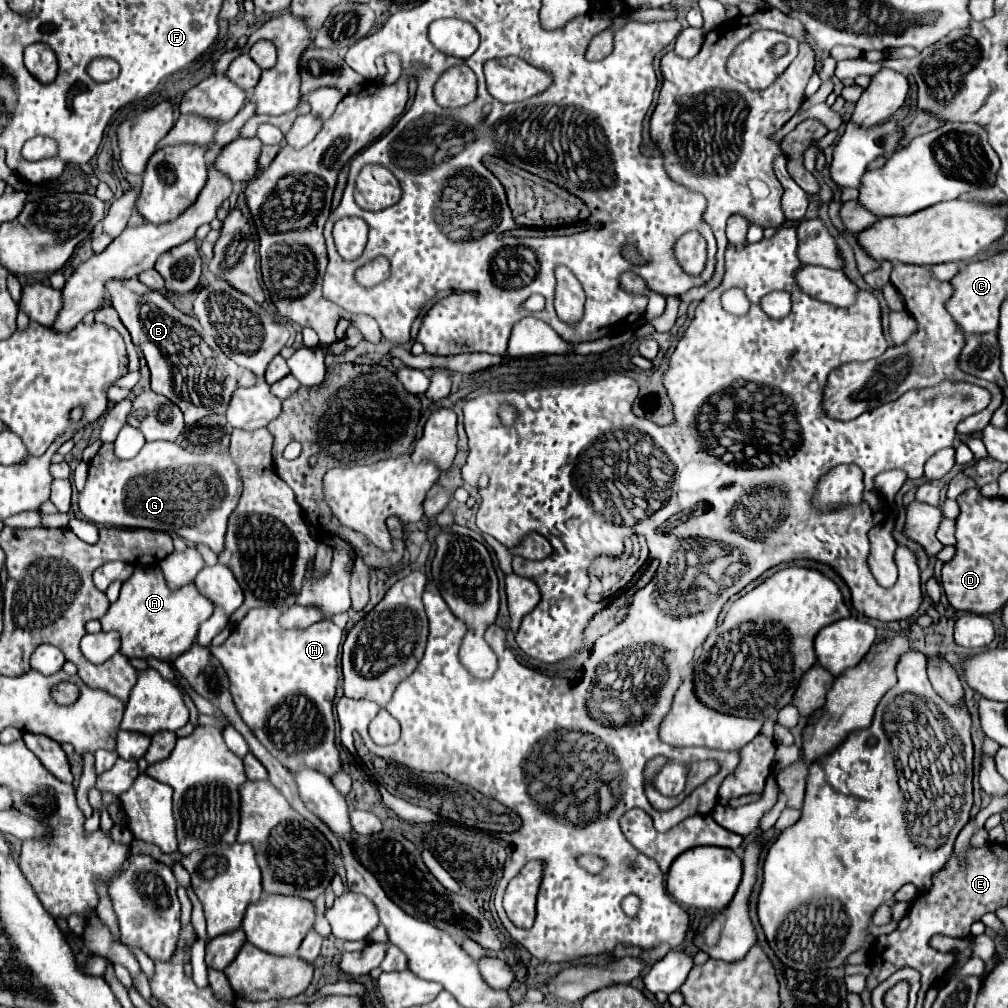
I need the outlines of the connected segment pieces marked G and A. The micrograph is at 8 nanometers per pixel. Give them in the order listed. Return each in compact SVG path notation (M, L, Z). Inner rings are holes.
M147 442L133 460L119 460L113 444L103 444L97 456L89 462L89 478L85 490L79 494L81 514L105 528L147 528L177 534L193 544L207 544L217 554L223 550L227 520L237 508L243 482L229 452L189 452L175 442Z
M157 564L147 566L147 568L135 566L133 574L121 586L121 594L119 594L117 602L113 602L109 612L101 618L101 626L103 626L103 630L117 630L121 634L121 654L127 658L153 656L157 660L173 662L175 656L179 656L183 650L187 650L193 644L193 640L197 638L199 626L213 614L213 610L215 610L215 606L211 606L211 602L205 596L199 596L199 590L195 588L195 584L187 584L179 590L171 590Z

